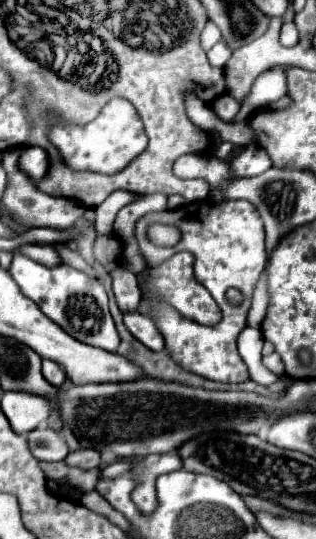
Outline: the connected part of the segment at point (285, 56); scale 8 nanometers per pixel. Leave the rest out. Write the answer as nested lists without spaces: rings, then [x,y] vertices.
[[[275,17],[273,23],[271,23],[269,29],[267,29],[267,35],[261,35],[259,39],[251,41],[251,43],[247,43],[247,45],[243,45],[243,47],[237,47],[237,49],[233,51],[231,59],[229,59],[227,65],[225,65],[227,93],[229,93],[233,99],[243,101],[243,99],[249,95],[249,91],[251,91],[255,79],[261,75],[261,71],[271,69],[271,67],[281,65],[281,63],[283,63],[283,65],[295,65],[295,63],[299,63],[299,47],[291,47],[291,49],[283,47],[283,45],[279,43],[279,27],[281,27],[281,23],[279,23],[279,19]]]

